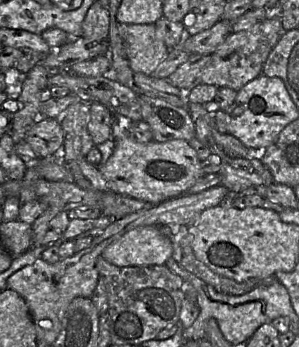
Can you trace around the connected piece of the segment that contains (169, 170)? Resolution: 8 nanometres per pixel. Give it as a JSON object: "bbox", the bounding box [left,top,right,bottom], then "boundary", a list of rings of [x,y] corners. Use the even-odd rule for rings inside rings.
{"bbox":[98,114,201,204],"boundary":[[[113,114],[111,137],[115,148],[105,164],[98,168],[110,192],[151,204],[159,204],[188,191],[201,177],[201,161],[188,141],[174,139],[165,142],[139,142],[129,134],[131,121]]]}

